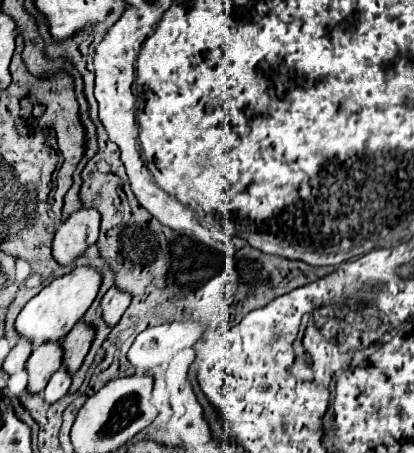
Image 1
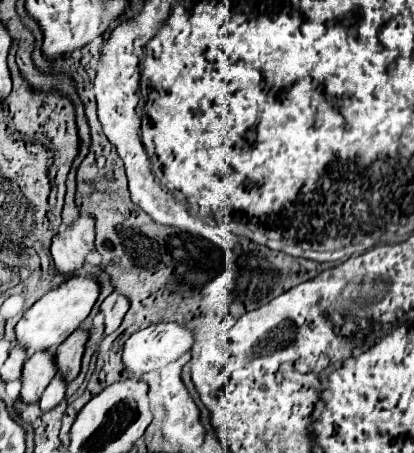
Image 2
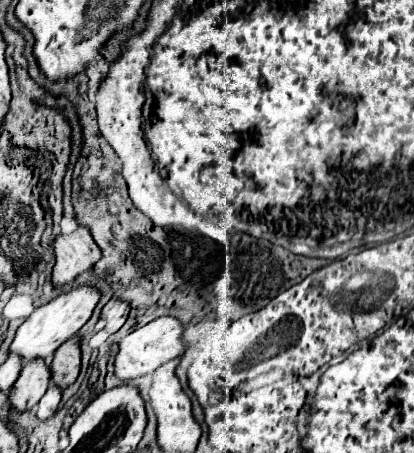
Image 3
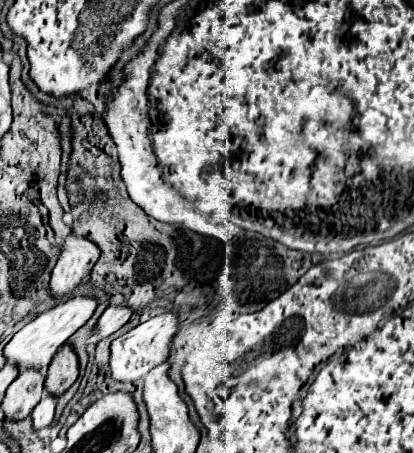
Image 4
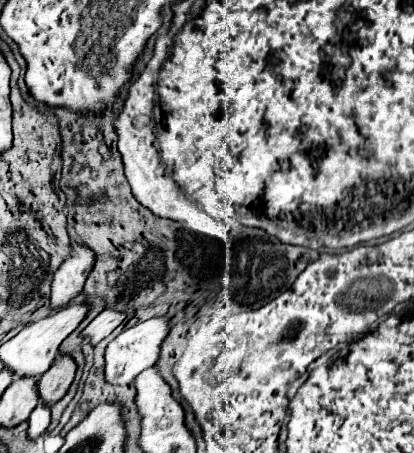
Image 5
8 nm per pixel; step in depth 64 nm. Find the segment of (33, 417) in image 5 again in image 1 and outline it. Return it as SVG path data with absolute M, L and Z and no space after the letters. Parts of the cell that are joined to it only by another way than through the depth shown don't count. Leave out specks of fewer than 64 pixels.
M62 366L58 372L52 374L48 386L44 388L44 400L48 400L50 404L56 402L56 400L60 400L60 398L68 392L70 384L72 384L72 376L70 376L68 370Z

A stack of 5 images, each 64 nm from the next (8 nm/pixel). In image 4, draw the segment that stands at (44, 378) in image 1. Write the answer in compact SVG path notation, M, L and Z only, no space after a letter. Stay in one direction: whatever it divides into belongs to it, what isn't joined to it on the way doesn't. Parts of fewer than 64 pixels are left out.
M26 368L18 374L18 378L8 386L2 402L6 418L22 420L24 416L30 416L44 394L44 378L46 376L34 368Z

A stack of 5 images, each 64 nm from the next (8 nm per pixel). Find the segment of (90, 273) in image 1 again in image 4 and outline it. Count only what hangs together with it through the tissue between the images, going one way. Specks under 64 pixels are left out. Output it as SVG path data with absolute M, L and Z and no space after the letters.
M72 296L72 298L66 298L64 302L58 302L50 310L46 310L46 312L38 314L36 318L32 318L22 330L18 330L12 336L12 340L4 348L6 360L12 360L14 364L18 364L20 370L24 370L24 368L40 368L40 370L46 370L48 364L50 364L50 360L54 358L56 350L80 326L84 326L92 318L96 306L98 306L98 300L92 298L92 296Z

